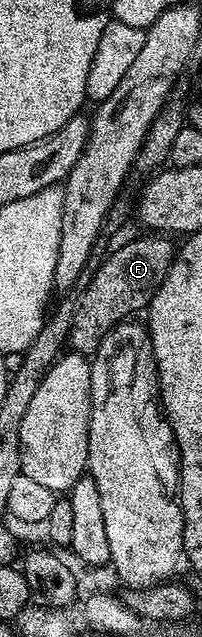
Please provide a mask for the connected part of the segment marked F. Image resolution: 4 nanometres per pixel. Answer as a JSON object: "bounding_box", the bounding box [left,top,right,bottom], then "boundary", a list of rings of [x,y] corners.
{"bounding_box":[69,235,177,355],"boundary":[[[147,235],[151,237],[136,236],[134,241],[125,243],[125,247],[120,249],[112,248],[111,254],[102,258],[102,265],[93,275],[92,283],[89,284],[79,301],[76,303],[76,311],[73,315],[73,325],[69,336],[69,345],[76,353],[84,355],[94,355],[101,347],[105,335],[113,331],[113,327],[120,325],[122,321],[128,320],[135,312],[146,310],[151,304],[153,295],[161,287],[161,283],[171,270],[171,264],[175,262],[177,245],[170,236],[167,235]]]}

